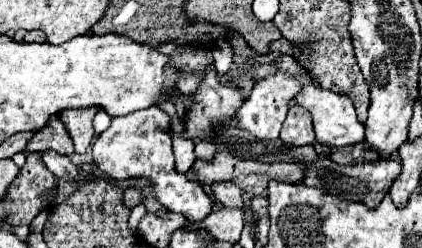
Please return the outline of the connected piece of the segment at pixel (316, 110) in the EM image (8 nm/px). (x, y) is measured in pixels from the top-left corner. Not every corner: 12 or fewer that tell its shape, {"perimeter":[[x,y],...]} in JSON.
{"perimeter":[[303,77],[295,103],[313,117],[315,141],[365,140],[351,99]]}

